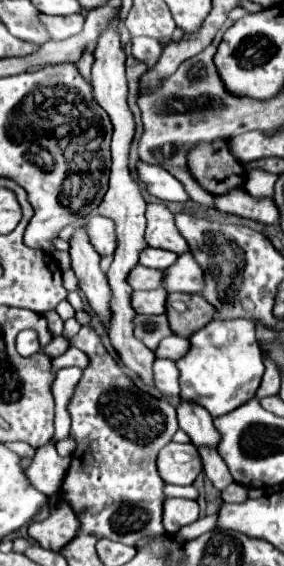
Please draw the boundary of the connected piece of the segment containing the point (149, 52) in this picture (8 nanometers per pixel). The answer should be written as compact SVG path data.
M150 37L132 39L132 55L138 61L144 61L148 67L154 65L154 61L158 61L160 53L162 53L162 43L158 39L150 39Z

